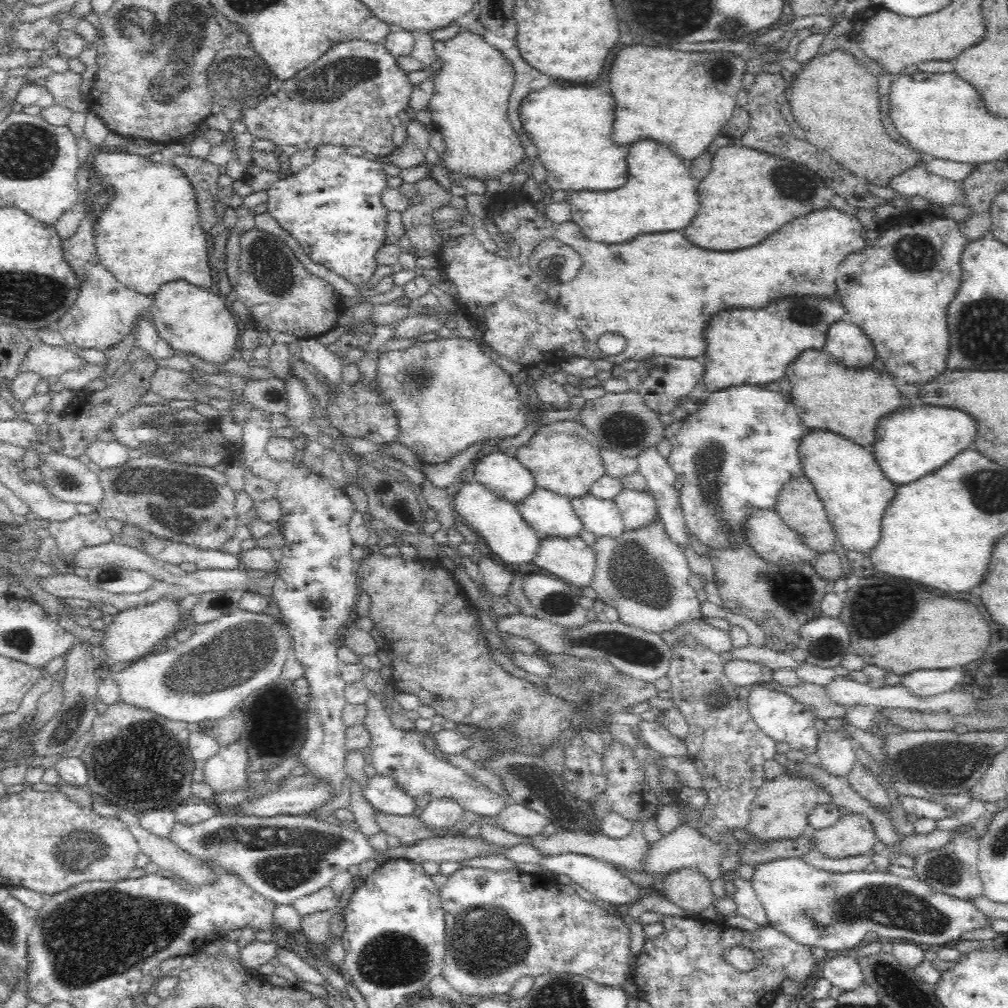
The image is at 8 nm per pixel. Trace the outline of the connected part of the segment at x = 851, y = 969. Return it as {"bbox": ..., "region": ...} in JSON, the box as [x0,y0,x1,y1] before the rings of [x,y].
{"bbox":[823,953,864,991],"region":[[[843,953],[833,954],[824,964],[823,977],[831,986],[842,991],[858,989],[858,986],[864,983],[859,963],[844,956]]]}

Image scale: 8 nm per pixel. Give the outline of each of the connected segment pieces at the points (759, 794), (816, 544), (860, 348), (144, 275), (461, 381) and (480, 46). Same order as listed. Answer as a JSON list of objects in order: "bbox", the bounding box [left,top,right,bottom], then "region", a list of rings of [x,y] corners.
[{"bbox":[744,774,831,844],"region":[[[782,774],[772,781],[765,780],[752,798],[748,808],[748,822],[744,826],[746,834],[762,844],[780,842],[780,840],[796,840],[810,830],[809,813],[819,804],[831,802],[829,796],[819,790],[809,780],[792,778]]]},{"bbox":[775,473,836,554],"region":[[[804,473],[784,484],[777,498],[775,511],[788,526],[792,527],[792,530],[799,532],[804,537],[804,541],[809,547],[816,549],[821,554],[833,552],[832,550],[836,546],[836,533],[828,520],[822,499],[816,493],[812,481]]]},{"bbox":[824,319,876,368],"region":[[[847,319],[834,324],[827,335],[824,350],[846,368],[866,368],[874,364],[876,349],[864,332]]]},{"bbox":[91,148,212,297],"region":[[[99,148],[94,160],[91,160],[91,168],[94,180],[99,180],[104,188],[116,188],[118,192],[117,198],[103,212],[94,230],[99,260],[118,282],[140,295],[152,297],[164,284],[180,280],[204,290],[212,286],[207,233],[200,223],[196,194],[181,170],[169,161],[154,162],[147,156],[120,148]]]},{"bbox":[375,337,527,465],"region":[[[462,337],[438,338],[431,342],[415,343],[411,347],[400,351],[382,352],[376,368],[375,390],[377,390],[379,397],[383,398],[383,404],[392,409],[394,418],[396,419],[398,432],[396,433],[395,440],[406,446],[407,450],[412,450],[420,461],[427,464],[438,465],[448,462],[454,456],[458,456],[460,452],[464,452],[466,448],[470,448],[472,444],[482,442],[482,440],[493,442],[495,438],[514,438],[527,426],[526,408],[510,375],[500,365],[497,365],[490,355],[486,355],[486,352],[480,348],[480,344]]]},{"bbox":[427,28,526,180],"region":[[[463,28],[450,40],[436,41],[434,48],[437,58],[442,61],[438,73],[434,73],[434,88],[427,109],[430,111],[433,124],[437,127],[444,140],[444,152],[439,160],[452,174],[470,176],[472,179],[488,180],[508,179],[508,174],[521,167],[526,160],[526,152],[514,128],[508,119],[508,98],[514,86],[512,63],[492,45],[489,45],[471,31]]]}]

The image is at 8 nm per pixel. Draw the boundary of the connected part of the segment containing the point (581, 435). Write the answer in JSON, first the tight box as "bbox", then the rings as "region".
{"bbox":[515,419,605,499],"region":[[[578,419],[560,420],[541,426],[533,437],[518,448],[515,457],[536,479],[536,484],[554,494],[575,499],[590,495],[593,484],[605,476],[605,467],[600,456],[599,440]]]}

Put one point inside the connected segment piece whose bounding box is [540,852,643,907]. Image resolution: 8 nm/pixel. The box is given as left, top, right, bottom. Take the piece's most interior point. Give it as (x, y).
(601, 879)

